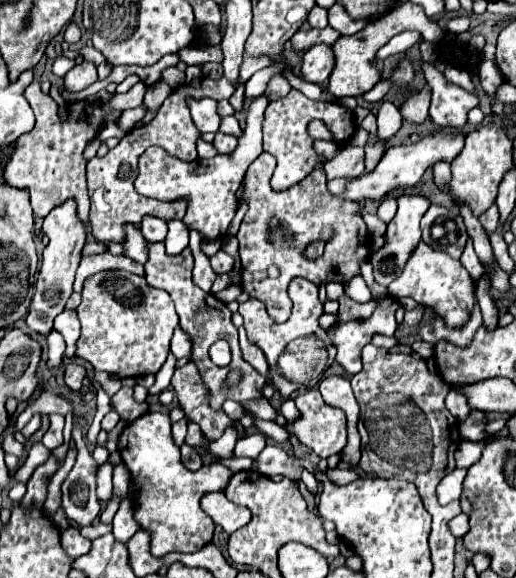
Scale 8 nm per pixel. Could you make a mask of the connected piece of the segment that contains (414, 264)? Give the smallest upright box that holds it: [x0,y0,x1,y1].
[388,243,476,329]

